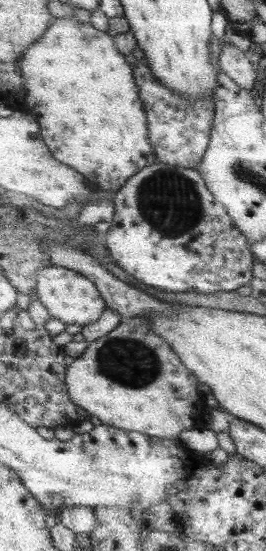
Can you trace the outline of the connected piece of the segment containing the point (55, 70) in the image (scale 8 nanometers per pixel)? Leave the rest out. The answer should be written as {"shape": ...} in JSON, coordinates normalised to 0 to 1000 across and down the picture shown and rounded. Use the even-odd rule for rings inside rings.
{"shape":[[[203,33],[173,65],[120,82],[83,109],[105,194],[135,205],[143,220],[158,220],[165,249],[188,256],[195,278],[226,292],[248,292],[256,299],[278,299],[278,307],[308,310],[338,332],[368,339],[365,345],[432,354],[534,307],[598,292],[579,263],[564,260],[560,205],[526,176],[530,156],[481,105],[444,89],[425,64],[361,51],[346,38]]]}

